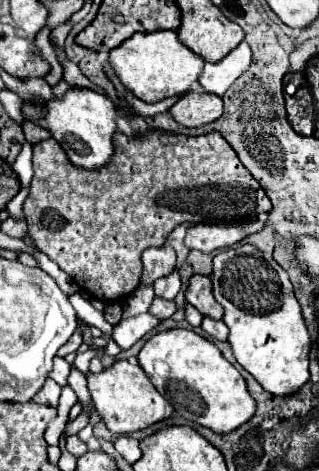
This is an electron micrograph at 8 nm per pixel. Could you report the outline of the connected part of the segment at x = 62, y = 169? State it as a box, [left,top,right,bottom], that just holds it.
[23,130,271,300]

